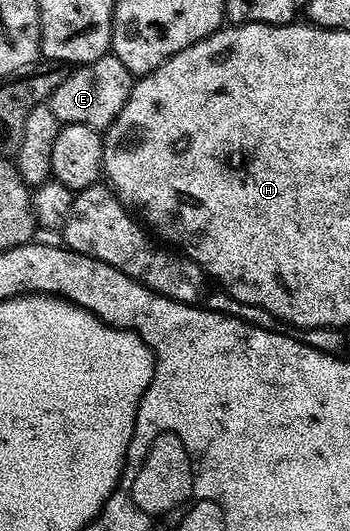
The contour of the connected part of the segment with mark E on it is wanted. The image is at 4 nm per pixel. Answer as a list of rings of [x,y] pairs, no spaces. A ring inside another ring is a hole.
[[[107,55],[67,72],[63,83],[51,92],[48,104],[62,125],[87,125],[105,131],[118,120],[124,103],[128,103],[135,80],[135,74],[130,73],[118,57]]]

